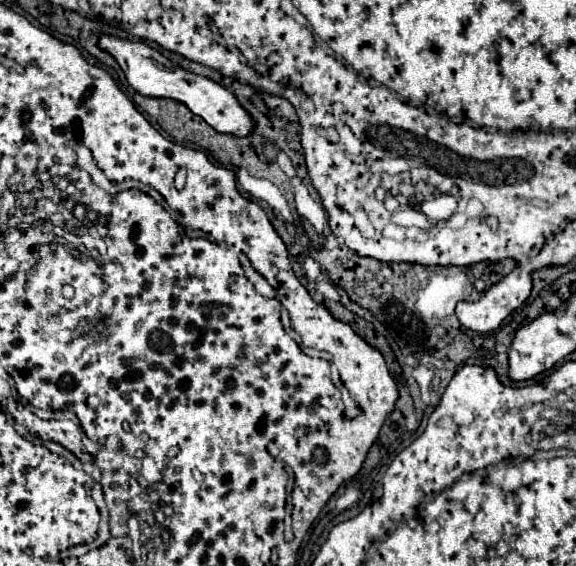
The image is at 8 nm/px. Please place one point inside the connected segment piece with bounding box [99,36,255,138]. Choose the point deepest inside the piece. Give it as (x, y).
(148, 71)

